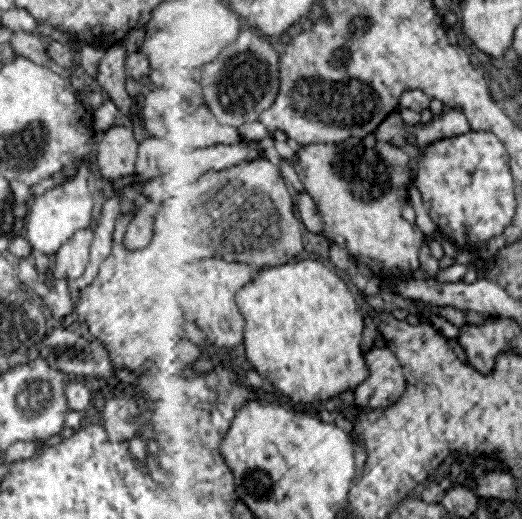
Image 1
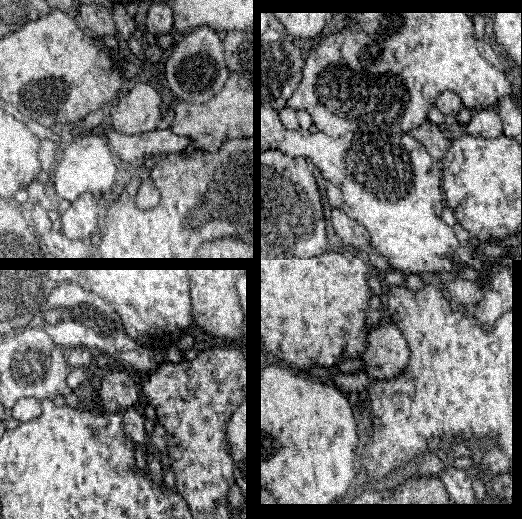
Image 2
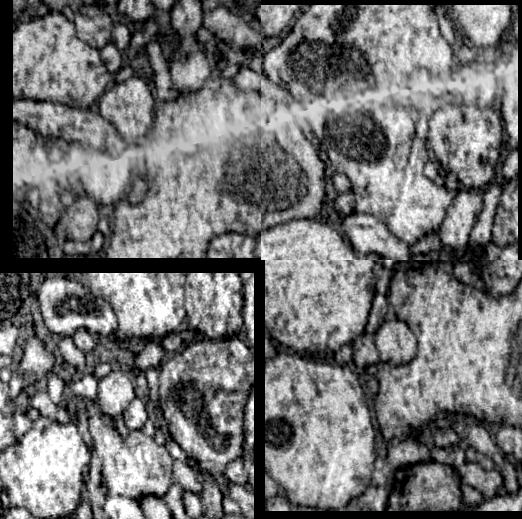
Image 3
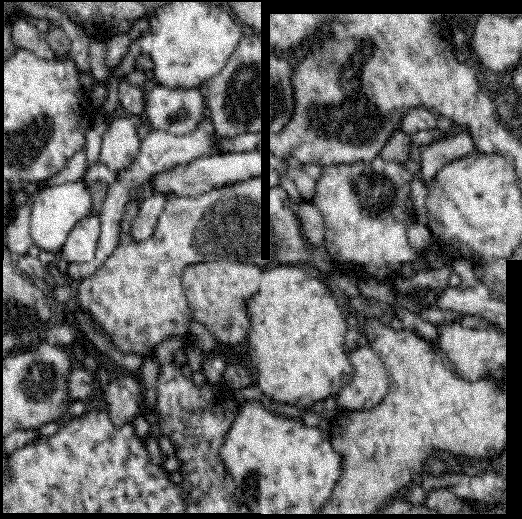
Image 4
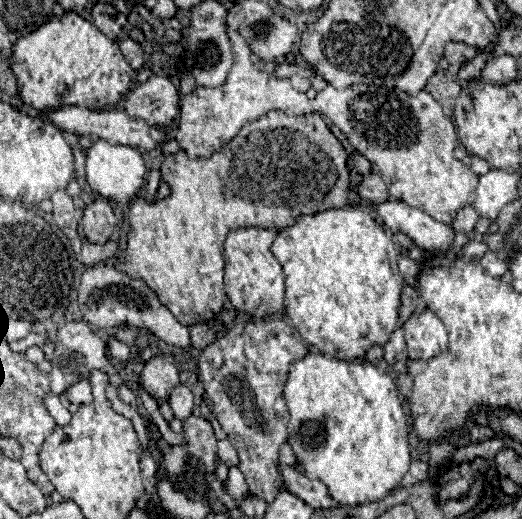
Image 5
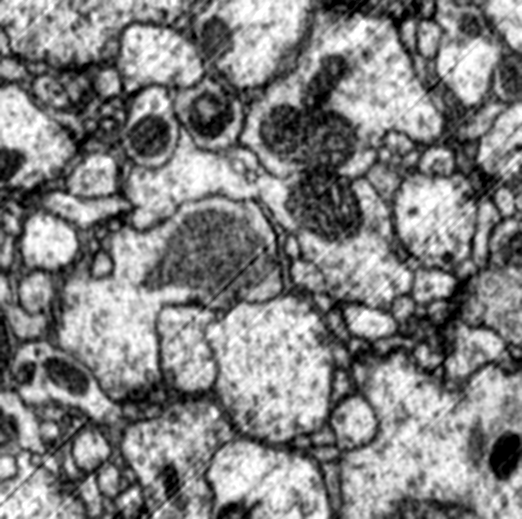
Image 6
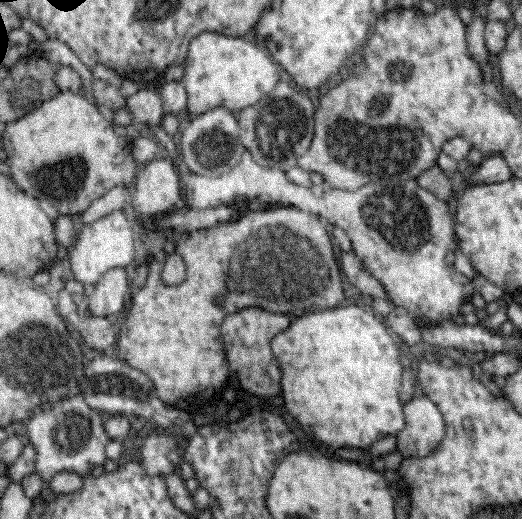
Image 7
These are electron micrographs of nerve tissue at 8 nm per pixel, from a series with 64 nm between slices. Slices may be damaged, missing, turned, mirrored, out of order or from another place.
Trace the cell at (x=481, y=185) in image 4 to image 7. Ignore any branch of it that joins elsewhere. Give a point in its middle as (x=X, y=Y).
(x=503, y=229)

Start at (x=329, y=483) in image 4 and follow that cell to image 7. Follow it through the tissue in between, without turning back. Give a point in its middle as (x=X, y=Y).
(x=336, y=517)

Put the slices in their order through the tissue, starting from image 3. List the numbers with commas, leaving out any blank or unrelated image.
3, 5, 6, 2, 7, 1, 4

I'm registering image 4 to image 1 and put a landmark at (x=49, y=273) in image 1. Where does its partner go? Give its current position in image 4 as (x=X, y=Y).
(x=52, y=260)

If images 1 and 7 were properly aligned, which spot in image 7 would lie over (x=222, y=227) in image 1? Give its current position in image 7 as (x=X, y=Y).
(x=263, y=275)

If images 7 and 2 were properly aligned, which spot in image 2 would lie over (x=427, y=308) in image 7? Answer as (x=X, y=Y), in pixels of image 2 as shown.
(x=408, y=259)

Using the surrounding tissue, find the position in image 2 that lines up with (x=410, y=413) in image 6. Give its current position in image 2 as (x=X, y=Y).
(x=442, y=347)

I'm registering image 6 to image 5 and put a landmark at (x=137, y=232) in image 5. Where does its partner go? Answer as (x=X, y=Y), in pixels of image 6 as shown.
(x=71, y=307)

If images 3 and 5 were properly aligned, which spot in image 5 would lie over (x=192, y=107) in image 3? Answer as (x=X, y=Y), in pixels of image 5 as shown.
(x=217, y=99)

